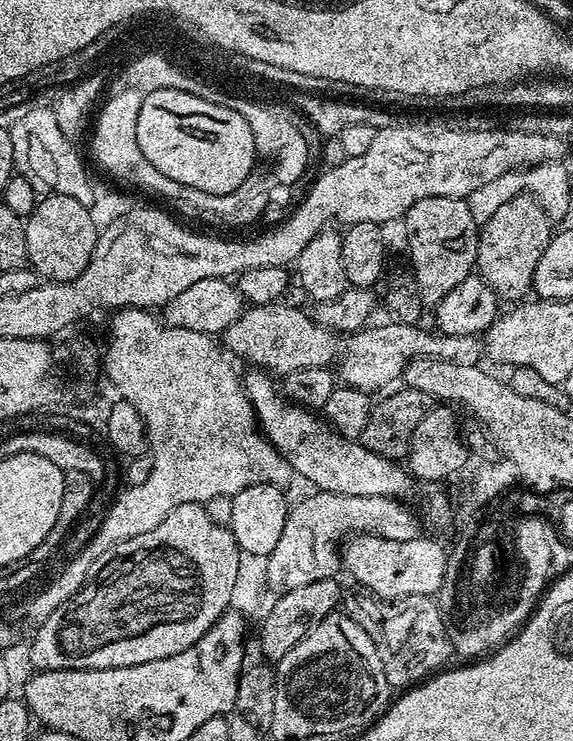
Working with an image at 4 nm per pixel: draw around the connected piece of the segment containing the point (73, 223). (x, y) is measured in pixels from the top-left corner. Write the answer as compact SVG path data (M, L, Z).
M48 194L37 203L36 208L24 220L26 230L26 250L31 271L45 276L53 284L71 284L90 262L90 254L94 254L98 224L92 221L89 205L78 202L78 198L70 198L66 194Z

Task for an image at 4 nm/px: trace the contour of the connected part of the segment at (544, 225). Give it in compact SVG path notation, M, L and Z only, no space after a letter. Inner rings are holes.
M531 194L510 198L510 202L498 206L494 215L480 228L475 271L496 291L501 301L523 301L532 292L538 258L542 258L553 235L553 221L549 220L541 201Z

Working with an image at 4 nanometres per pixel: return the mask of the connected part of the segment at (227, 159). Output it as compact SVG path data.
M173 88L154 90L145 95L138 113L137 140L150 164L156 166L162 174L186 186L194 186L194 190L204 190L214 195L226 195L238 190L258 163L256 134L242 114L215 100L194 98L194 94Z

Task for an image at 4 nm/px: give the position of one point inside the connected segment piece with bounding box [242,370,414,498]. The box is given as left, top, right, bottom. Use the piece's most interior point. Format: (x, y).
(332, 462)

